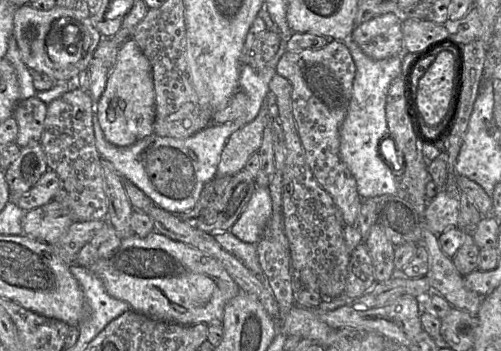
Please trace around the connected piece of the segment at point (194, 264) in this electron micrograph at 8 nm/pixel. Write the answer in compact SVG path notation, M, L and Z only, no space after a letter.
M156 231L146 237L133 235L122 239L120 246L109 257L96 261L88 269L101 279L110 296L128 303L131 310L153 319L180 325L222 322L226 303L241 292L216 259Z

